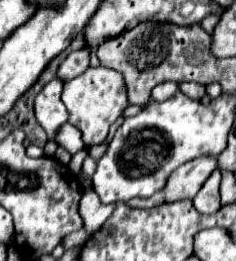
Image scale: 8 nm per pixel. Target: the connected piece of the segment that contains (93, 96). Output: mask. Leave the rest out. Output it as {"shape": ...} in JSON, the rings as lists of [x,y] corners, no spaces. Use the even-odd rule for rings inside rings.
{"shape":[[[89,68],[75,80],[67,80],[63,84],[63,104],[67,106],[69,112],[69,124],[81,130],[85,146],[95,146],[101,144],[109,132],[109,126],[121,116],[121,112],[127,106],[127,88],[123,82],[123,76],[119,72],[109,70],[109,68]]]}

